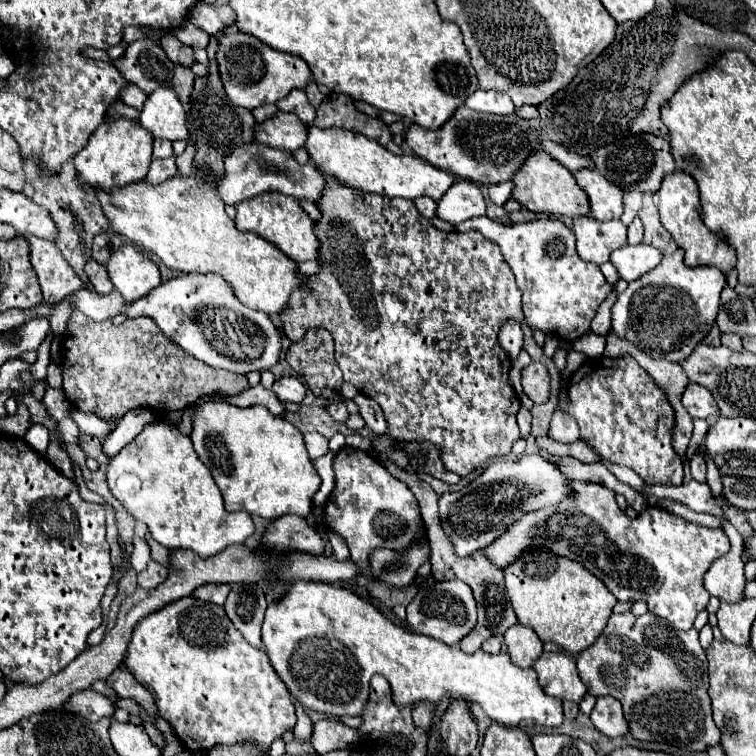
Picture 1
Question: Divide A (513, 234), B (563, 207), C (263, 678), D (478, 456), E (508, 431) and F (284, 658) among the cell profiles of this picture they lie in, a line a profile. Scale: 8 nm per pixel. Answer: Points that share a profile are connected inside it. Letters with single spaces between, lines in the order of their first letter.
A
B
C
D E
F

